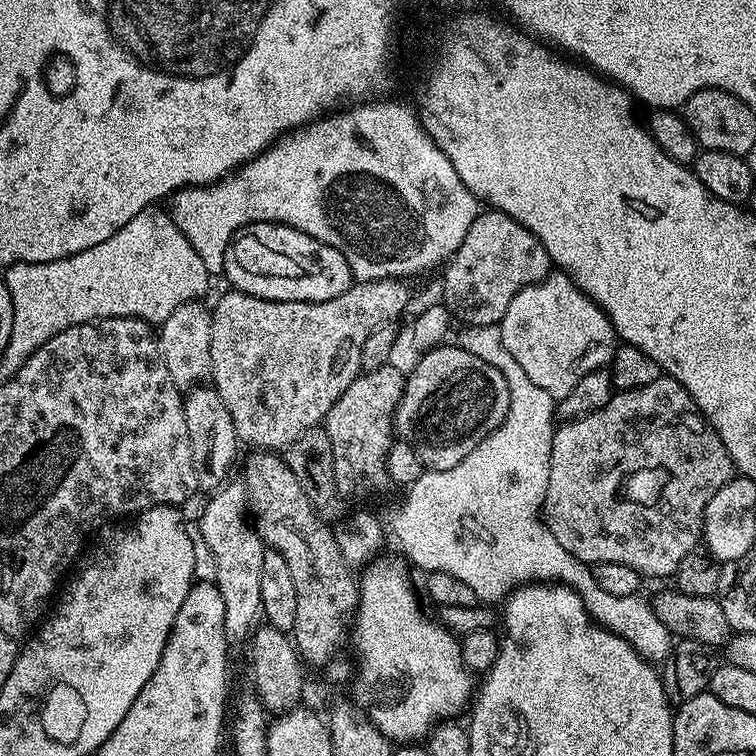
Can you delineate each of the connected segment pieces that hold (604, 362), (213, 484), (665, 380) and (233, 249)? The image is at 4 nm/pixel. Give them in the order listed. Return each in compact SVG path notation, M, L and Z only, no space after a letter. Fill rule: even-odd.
M559 270L549 272L542 282L520 290L499 325L506 350L510 350L523 372L554 398L574 390L586 374L611 365L618 347L616 327L610 318Z
M197 386L184 396L186 430L190 434L190 454L194 458L196 482L205 493L211 494L229 479L232 463L236 460L238 437L236 427L226 410L226 402L212 386ZM208 387L208 388L204 388Z
M661 374L657 380L650 382L641 388L629 388L617 391L602 406L602 410L591 412L585 416L578 416L564 422L564 425L557 427L552 433L552 465L550 466L550 482L546 490L546 498L542 509L543 519L548 529L578 558L589 566L601 564L602 562L622 562L622 566L630 566L630 570L639 572L641 577L668 576L675 577L676 571L682 565L682 560L691 552L697 551L702 540L704 530L704 511L714 498L714 494L726 481L731 480L734 475L734 465L726 446L722 446L722 438L709 426L707 420L696 410L696 403L692 395L676 381L673 376Z
M270 222L247 224L236 233L224 259L223 275L235 291L263 300L326 302L354 283L346 258L334 246L288 224Z

